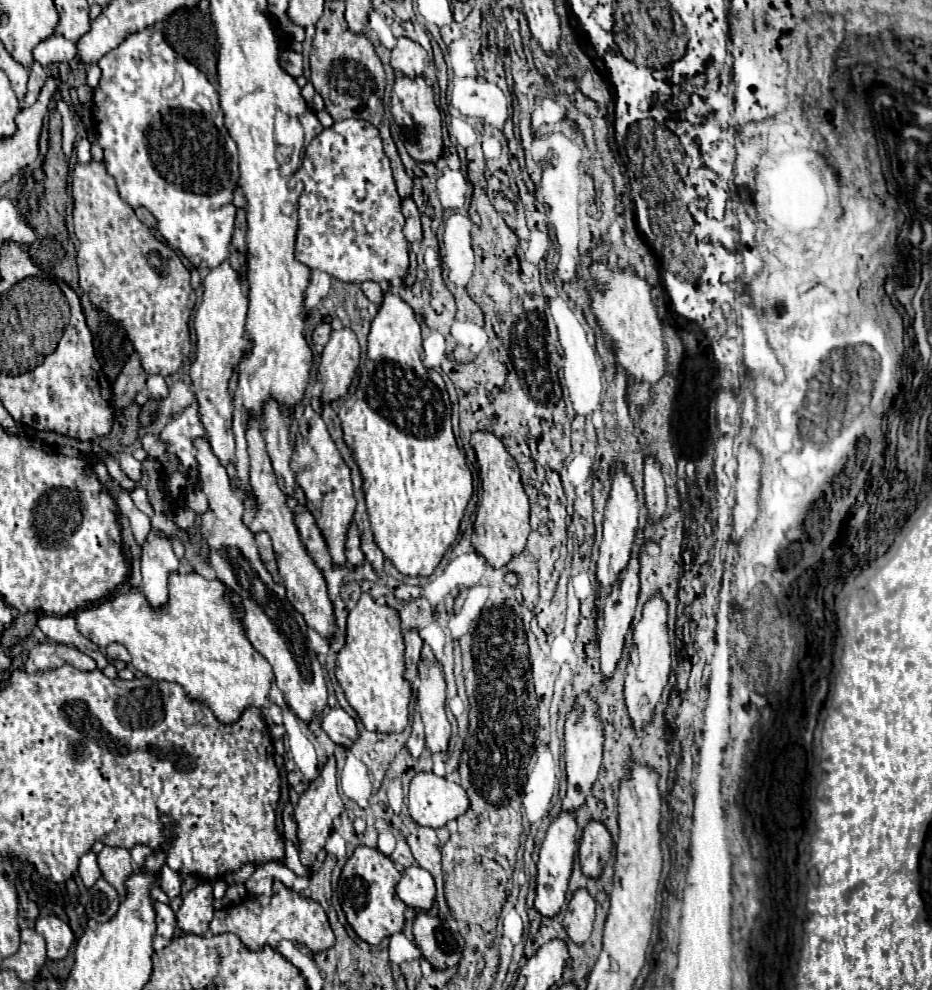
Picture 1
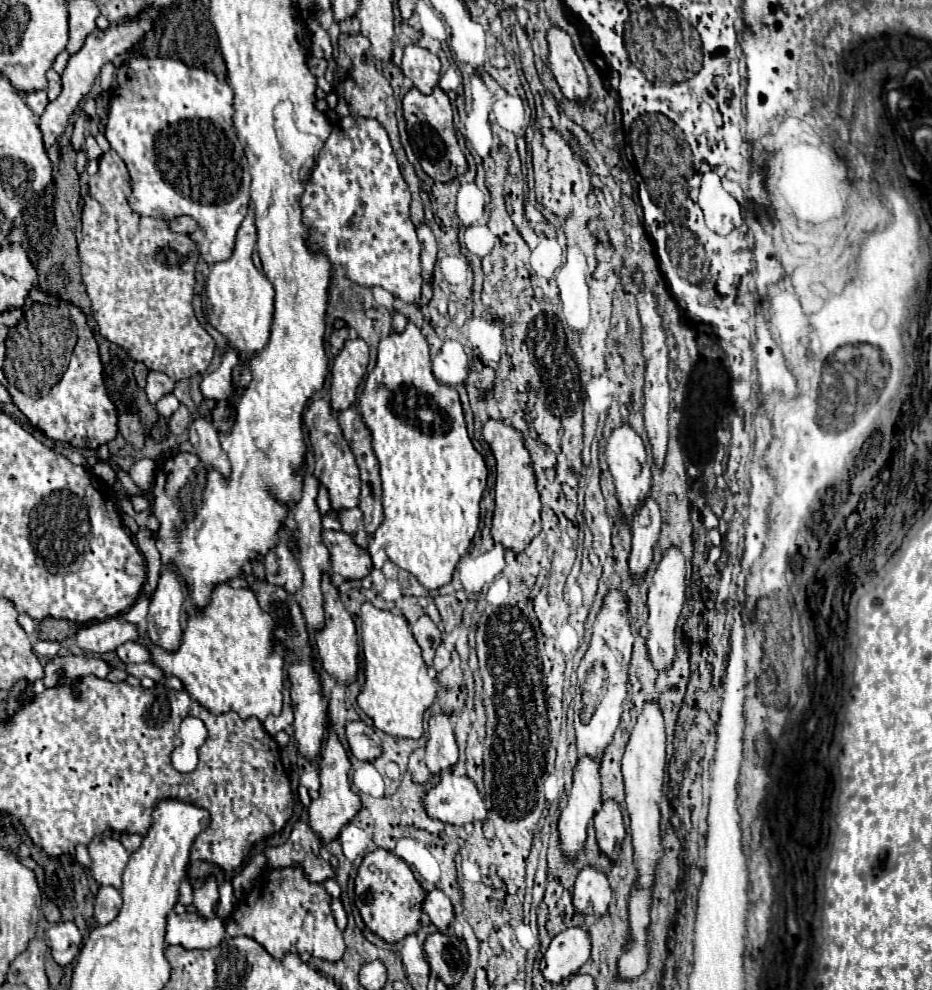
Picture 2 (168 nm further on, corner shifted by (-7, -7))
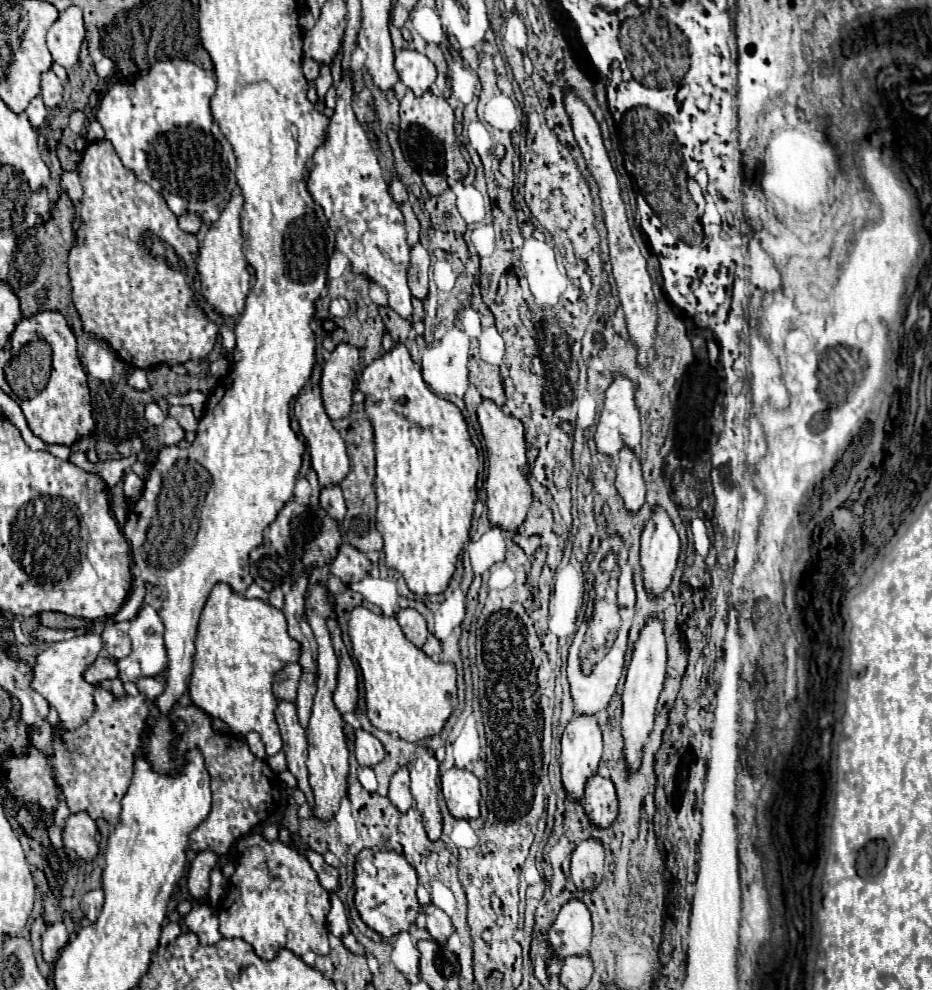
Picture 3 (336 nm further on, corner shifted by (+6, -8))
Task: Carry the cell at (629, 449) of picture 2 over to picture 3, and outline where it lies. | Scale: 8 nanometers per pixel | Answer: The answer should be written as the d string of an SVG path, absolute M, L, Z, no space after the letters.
M614 373L612 383L606 389L606 399L604 399L604 409L600 413L600 423L596 427L596 447L600 453L610 453L610 455L618 455L620 447L628 445L634 451L638 451L640 445L640 411L634 399L636 393L636 383L628 377L624 377L622 373Z

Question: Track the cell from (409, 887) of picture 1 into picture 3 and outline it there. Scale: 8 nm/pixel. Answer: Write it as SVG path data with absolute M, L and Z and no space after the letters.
M426 905L424 913L426 913L426 921L428 921L428 933L438 943L446 943L446 939L454 933L454 925L452 925L450 917L442 909L438 909L434 905Z

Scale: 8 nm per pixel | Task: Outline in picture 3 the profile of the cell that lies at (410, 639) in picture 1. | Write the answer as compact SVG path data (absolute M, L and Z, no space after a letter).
M400 609L398 615L396 615L404 635L416 645L416 647L422 647L424 641L426 641L426 635L428 635L428 629L426 629L426 621L424 617L416 611L416 609Z

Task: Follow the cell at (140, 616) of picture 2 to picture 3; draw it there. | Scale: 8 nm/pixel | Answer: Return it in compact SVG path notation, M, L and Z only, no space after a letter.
M122 621L122 623L106 623L104 631L102 631L102 639L106 645L106 651L110 653L110 657L124 659L130 655L130 637L128 637L128 629L130 629L130 621Z

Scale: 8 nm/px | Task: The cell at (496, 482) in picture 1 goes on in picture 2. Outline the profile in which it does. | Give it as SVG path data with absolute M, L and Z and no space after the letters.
M489 420L483 426L483 440L489 444L497 462L495 512L493 512L493 524L491 524L491 538L495 544L501 542L501 546L519 554L541 532L541 518L539 518L541 502L535 490L535 474L529 460L529 452L523 444L521 434L499 420Z

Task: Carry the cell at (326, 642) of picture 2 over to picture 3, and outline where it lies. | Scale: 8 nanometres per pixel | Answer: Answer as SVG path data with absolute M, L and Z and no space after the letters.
M328 619L328 629L332 633L332 643L334 643L334 651L336 657L340 661L340 671L338 671L338 687L334 691L334 703L338 707L338 711L342 713L354 713L356 711L356 703L358 703L358 673L356 667L340 639L340 627L336 623L336 619Z

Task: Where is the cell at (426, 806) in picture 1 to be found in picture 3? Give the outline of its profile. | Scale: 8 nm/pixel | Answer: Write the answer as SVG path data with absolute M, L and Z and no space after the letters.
M452 767L442 775L442 795L456 819L480 817L480 779L466 769Z

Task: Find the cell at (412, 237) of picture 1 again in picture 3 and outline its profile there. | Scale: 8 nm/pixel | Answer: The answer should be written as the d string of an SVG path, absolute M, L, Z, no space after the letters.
M418 243L412 249L412 261L408 267L408 285L412 295L418 299L424 299L428 295L428 267L430 267L430 255Z

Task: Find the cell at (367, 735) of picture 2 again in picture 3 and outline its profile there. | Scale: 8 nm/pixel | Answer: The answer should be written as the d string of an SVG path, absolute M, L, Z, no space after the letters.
M356 729L356 759L364 767L374 767L384 759L382 743L364 729Z

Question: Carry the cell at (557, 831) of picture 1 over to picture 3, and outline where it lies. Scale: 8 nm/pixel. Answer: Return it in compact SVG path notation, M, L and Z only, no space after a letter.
M574 715L566 725L562 735L562 783L568 795L578 801L584 795L584 785L590 775L596 773L602 757L602 731L598 727L598 719L594 715Z

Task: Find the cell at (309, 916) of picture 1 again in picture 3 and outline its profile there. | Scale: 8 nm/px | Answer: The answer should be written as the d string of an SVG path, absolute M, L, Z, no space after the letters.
M252 833L238 839L236 849L240 855L236 871L230 877L230 891L218 911L220 933L244 939L260 959L274 959L280 949L290 949L296 955L306 951L328 955L326 915L330 911L330 893L320 885L316 871L310 867L304 855L308 847L302 837L292 833L290 843L280 839L270 843L262 833Z

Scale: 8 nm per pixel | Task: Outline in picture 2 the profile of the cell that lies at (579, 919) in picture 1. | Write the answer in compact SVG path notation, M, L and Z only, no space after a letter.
M591 866L583 868L577 876L573 890L575 912L581 912L583 916L601 918L603 914L607 914L609 902L611 902L611 888L607 876Z

